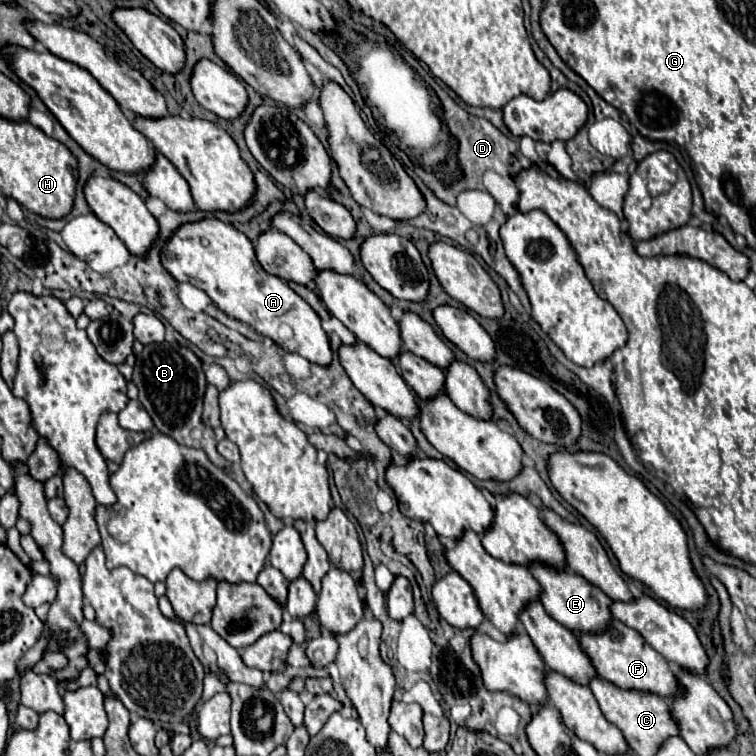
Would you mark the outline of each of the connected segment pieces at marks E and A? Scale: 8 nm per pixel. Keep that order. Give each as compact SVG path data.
M539 564L531 566L529 570L533 572L533 576L537 578L537 582L543 588L541 604L543 604L545 612L553 620L557 620L561 626L569 628L573 634L601 634L613 622L613 614L611 614L613 600L609 596L605 596L599 588L589 584L583 576L569 572L569 570L557 572L555 568L541 568Z
M215 218L183 224L163 250L163 266L177 282L189 282L201 288L217 308L249 324L255 332L271 338L283 350L297 352L311 364L331 364L333 350L317 312L297 296L289 284L277 276L269 276L261 268L255 246L237 228Z

